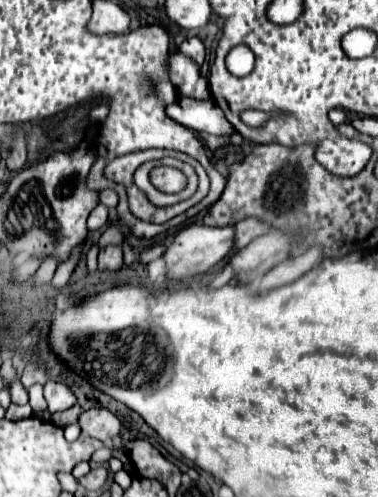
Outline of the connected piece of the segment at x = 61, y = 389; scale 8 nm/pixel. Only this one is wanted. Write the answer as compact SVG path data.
M48 379L44 385L44 399L48 403L50 413L70 409L76 403L74 393L64 383L54 383L52 379Z

